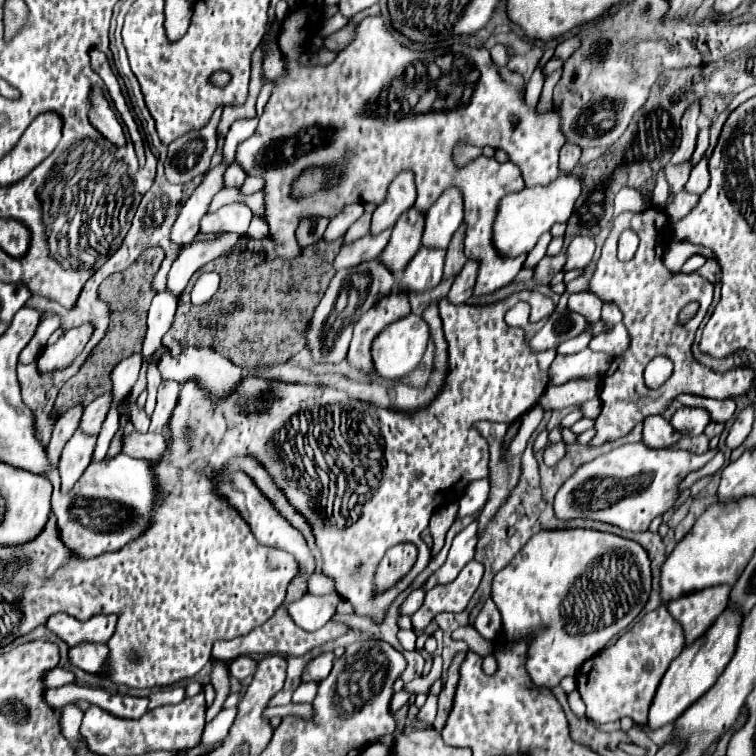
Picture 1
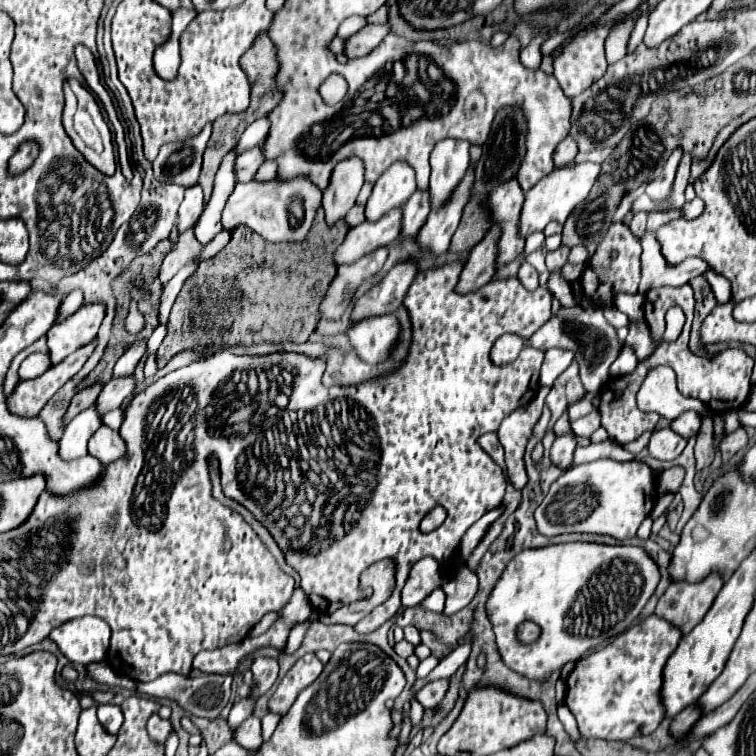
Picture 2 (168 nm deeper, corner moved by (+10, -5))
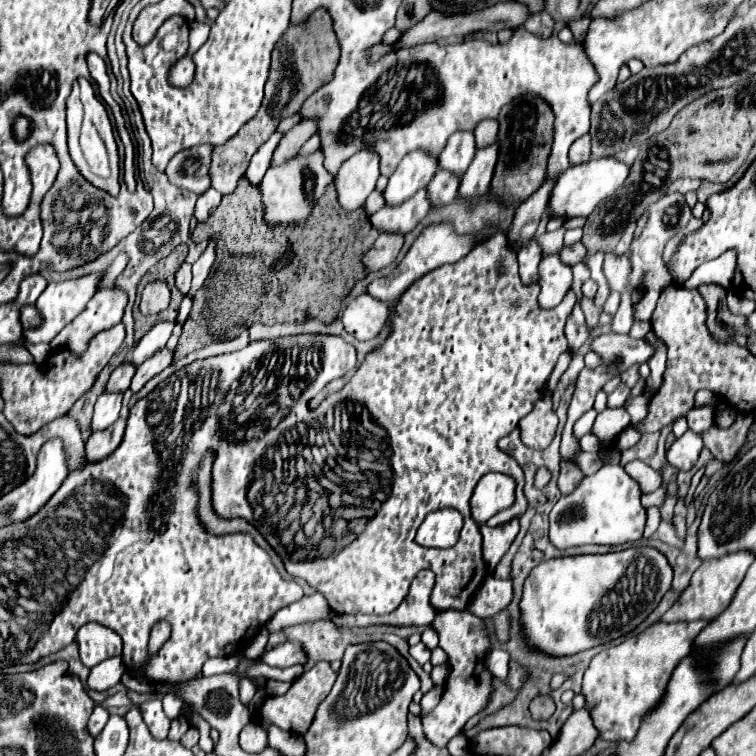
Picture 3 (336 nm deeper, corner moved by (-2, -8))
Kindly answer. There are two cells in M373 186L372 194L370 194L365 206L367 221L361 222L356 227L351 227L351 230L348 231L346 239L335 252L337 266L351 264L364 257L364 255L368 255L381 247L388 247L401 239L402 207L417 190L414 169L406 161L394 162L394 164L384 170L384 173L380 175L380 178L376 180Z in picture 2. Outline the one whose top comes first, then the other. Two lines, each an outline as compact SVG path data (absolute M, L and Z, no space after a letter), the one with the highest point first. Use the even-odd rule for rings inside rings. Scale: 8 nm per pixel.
M394 162L373 184L372 194L365 206L367 221L378 221L393 209L402 208L417 190L414 169L408 162Z
M393 209L378 221L364 221L351 227L346 239L336 249L336 265L351 264L381 247L388 247L401 239L403 209Z

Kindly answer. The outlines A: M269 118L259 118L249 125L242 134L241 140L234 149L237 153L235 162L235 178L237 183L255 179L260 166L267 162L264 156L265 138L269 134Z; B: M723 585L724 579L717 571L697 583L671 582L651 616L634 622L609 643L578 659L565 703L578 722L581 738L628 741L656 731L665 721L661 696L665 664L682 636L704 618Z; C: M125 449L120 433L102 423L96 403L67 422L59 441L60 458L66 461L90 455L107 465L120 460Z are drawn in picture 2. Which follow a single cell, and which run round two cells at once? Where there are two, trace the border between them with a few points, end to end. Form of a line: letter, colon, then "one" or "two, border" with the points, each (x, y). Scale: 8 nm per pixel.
A: two, border (264, 139), (261, 139), (252, 147), (246, 148), (237, 155)
B: two, border (653, 614), (675, 625), (682, 635)
C: two, border (102, 423), (87, 441), (88, 454)

